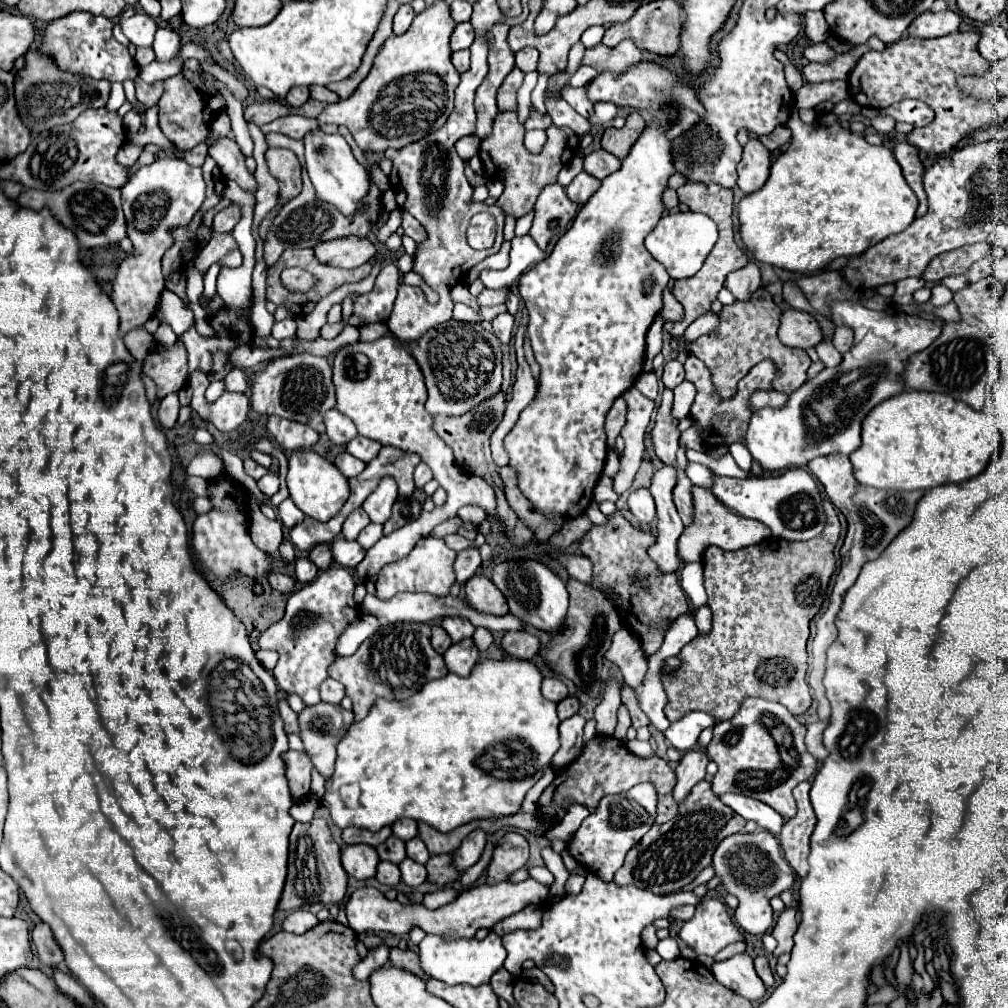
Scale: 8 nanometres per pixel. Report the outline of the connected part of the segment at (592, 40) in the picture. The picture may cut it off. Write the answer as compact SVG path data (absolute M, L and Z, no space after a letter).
M590 27L582 35L582 43L586 47L594 47L594 45L598 45L602 41L602 37L604 37L604 27Z

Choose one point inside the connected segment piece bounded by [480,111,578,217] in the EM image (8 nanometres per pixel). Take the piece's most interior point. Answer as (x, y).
(505, 158)

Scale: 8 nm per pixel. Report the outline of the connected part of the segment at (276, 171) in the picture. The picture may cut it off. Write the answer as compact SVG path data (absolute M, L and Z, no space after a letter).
M268 149L266 151L266 161L270 167L270 173L276 177L280 185L278 193L278 205L264 217L264 221L258 227L258 235L262 241L266 241L266 233L272 227L274 217L286 205L286 201L294 199L302 191L302 179L300 179L300 161L290 149Z

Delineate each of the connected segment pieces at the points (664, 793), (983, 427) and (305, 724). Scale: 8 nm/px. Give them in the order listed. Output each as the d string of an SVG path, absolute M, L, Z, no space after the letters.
M594 737L584 753L574 761L570 763L566 769L562 769L556 777L556 783L552 783L550 787L550 793L544 793L538 801L538 811L544 819L548 821L560 821L568 807L572 803L582 803L584 807L588 807L590 811L598 805L598 801L608 795L608 793L622 793L622 791L628 791L628 787L634 787L638 783L652 783L658 791L658 817L656 817L656 823L666 823L670 821L676 813L678 813L678 803L674 801L672 797L672 789L674 789L674 783L676 783L676 775L674 771L670 769L670 765L652 755L648 759L638 759L634 757L624 743L616 741L614 737Z
M904 391L896 397L886 399L874 407L862 423L862 445L850 455L854 465L854 477L862 485L876 489L896 489L896 491L914 491L914 489L932 489L946 483L960 483L980 475L996 447L1000 445L1000 431L994 421L982 413L974 411L970 405L950 399L942 393L922 393L922 391Z
M316 703L314 707L304 707L298 713L298 725L300 725L300 739L304 743L304 751L312 759L318 773L328 781L334 773L334 761L336 761L336 745L346 735L348 727L354 721L354 713L342 709L340 705L332 703Z

